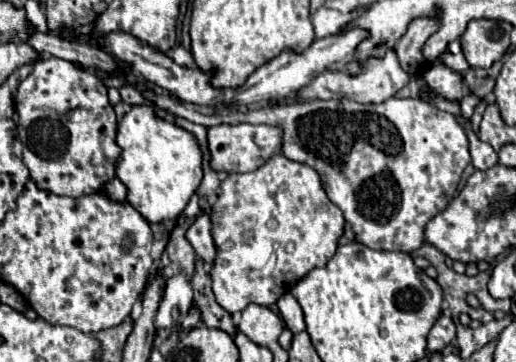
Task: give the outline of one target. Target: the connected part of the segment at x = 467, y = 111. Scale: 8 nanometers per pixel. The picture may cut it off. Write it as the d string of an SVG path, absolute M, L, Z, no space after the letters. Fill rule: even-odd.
M467 94L461 102L459 102L459 106L461 106L461 116L469 122L471 120L471 116L473 116L474 108L481 102L481 99L476 97L473 94Z

